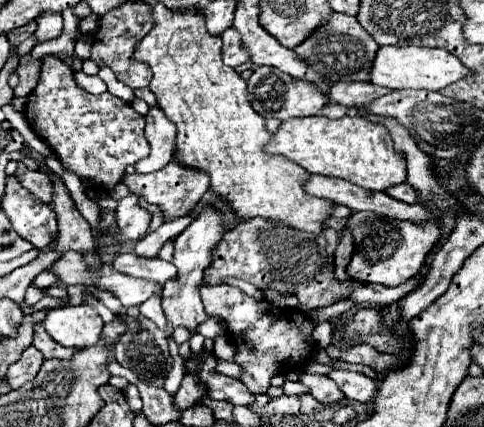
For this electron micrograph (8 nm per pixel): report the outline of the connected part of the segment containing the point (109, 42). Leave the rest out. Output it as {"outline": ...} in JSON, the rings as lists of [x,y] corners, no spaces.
{"outline":[[[125,1],[119,7],[111,9],[109,13],[105,13],[99,19],[99,29],[93,35],[93,47],[91,47],[91,59],[97,65],[105,65],[109,67],[115,77],[119,81],[123,81],[125,85],[129,85],[131,89],[143,89],[149,87],[151,81],[151,69],[145,63],[139,63],[133,57],[135,51],[135,43],[139,43],[139,39],[143,39],[143,35],[147,35],[147,31],[151,31],[153,27],[153,19],[151,19],[151,5],[143,3],[143,1]]]}

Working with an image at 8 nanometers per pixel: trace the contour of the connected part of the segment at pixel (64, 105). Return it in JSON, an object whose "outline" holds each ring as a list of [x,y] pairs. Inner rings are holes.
{"outline":[[[51,55],[43,57],[41,81],[35,87],[35,91],[29,95],[25,117],[31,121],[35,133],[53,147],[65,169],[75,171],[81,179],[91,179],[95,183],[105,185],[107,191],[113,189],[123,179],[127,165],[135,165],[139,159],[149,155],[149,143],[143,135],[145,117],[139,115],[129,103],[113,97],[111,93],[103,93],[103,95],[85,93],[81,87],[75,85],[73,71],[61,59],[55,59]]]}

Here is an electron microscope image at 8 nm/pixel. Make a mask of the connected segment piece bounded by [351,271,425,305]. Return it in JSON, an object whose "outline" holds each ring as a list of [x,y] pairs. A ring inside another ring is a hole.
{"outline":[[[425,271],[399,287],[385,287],[385,285],[375,285],[375,283],[359,285],[351,293],[351,299],[357,305],[391,305],[391,303],[403,299],[405,295],[409,295],[411,291],[415,291],[415,287],[419,287],[419,283],[423,281],[423,275],[425,275]]]}

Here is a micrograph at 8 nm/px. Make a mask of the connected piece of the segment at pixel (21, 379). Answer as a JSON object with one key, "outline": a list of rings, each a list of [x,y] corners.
{"outline":[[[31,345],[27,351],[23,351],[21,359],[17,363],[13,363],[7,371],[7,383],[11,385],[11,389],[19,389],[23,383],[35,379],[41,363],[43,363],[43,355],[39,349],[35,349]]]}

